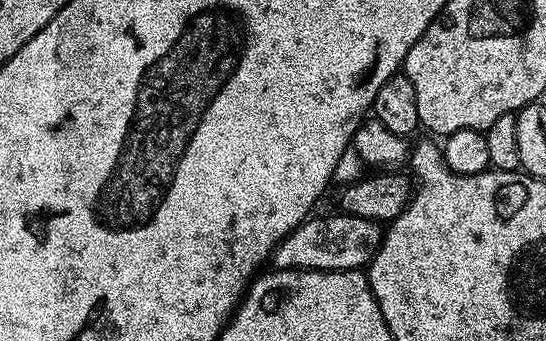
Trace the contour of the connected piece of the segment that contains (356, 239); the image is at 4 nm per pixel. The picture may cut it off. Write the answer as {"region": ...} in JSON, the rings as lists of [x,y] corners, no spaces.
{"region":[[[344,213],[310,217],[292,231],[273,251],[271,263],[279,271],[355,271],[366,268],[384,235],[373,219]]]}

